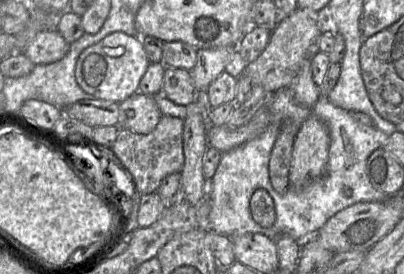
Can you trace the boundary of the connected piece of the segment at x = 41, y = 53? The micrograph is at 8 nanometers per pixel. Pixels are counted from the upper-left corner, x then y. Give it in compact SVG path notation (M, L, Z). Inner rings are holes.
M48 29L37 34L24 54L35 65L45 65L61 60L69 48L70 44L56 29Z

